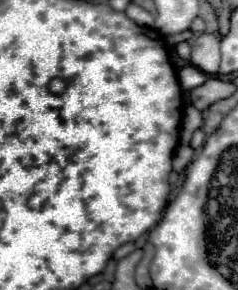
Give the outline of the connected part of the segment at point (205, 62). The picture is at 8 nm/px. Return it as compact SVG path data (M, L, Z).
M201 34L193 44L191 62L199 70L207 74L217 74L221 64L221 50L219 50L219 36L215 34Z

